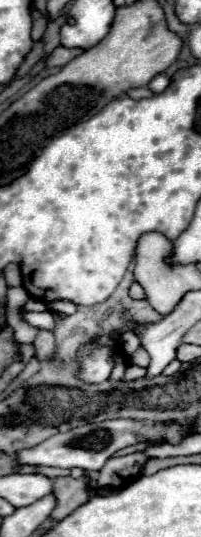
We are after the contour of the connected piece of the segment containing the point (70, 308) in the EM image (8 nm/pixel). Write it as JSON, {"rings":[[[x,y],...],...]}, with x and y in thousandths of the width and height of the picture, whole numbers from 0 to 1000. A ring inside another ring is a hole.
{"rings":[[[244,561],[234,575],[264,583],[294,583],[294,587],[353,587],[353,583],[373,583],[383,568],[363,568],[353,561]]]}

